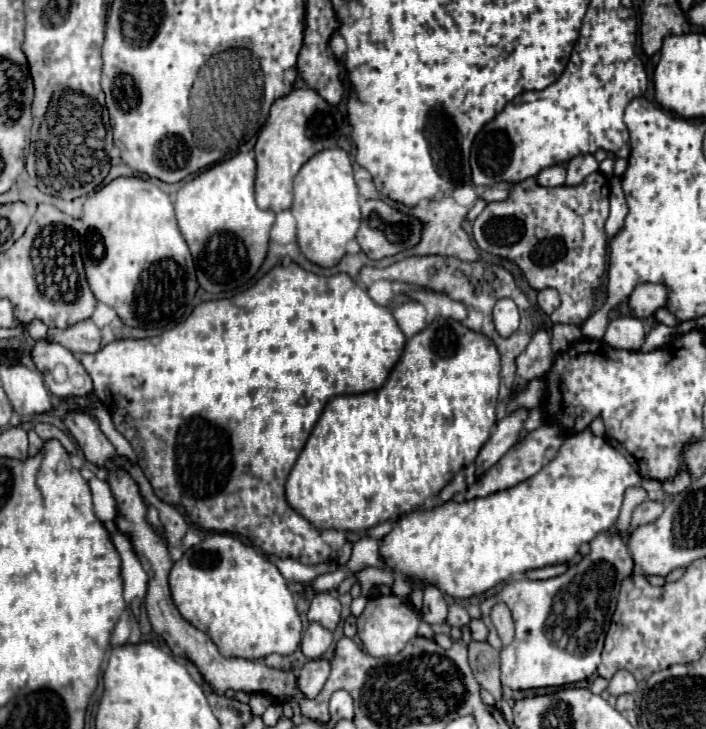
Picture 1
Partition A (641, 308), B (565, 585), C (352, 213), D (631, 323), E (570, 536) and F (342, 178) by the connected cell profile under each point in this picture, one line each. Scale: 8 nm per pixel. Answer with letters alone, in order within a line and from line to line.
A
B
C F
D
E

